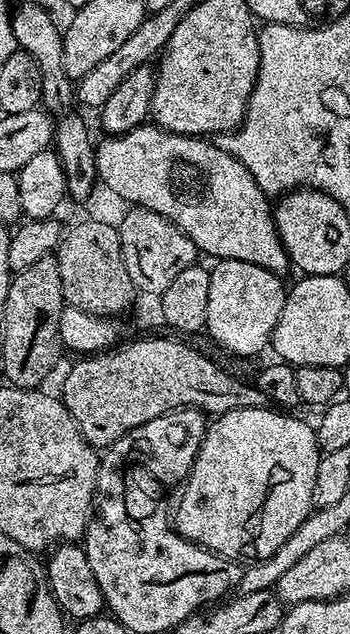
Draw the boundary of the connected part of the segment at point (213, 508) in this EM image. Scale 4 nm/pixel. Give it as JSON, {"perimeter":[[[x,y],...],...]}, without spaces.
{"perimeter":[[[274,407],[234,410],[228,411],[227,414],[215,416],[207,424],[206,434],[200,443],[198,453],[194,456],[194,465],[190,468],[190,476],[181,486],[182,498],[178,501],[178,510],[175,513],[173,510],[172,513],[172,524],[181,537],[204,547],[208,551],[219,553],[221,557],[231,559],[247,557],[245,560],[253,563],[260,559],[268,559],[268,555],[272,555],[272,551],[278,550],[283,545],[284,539],[288,539],[288,535],[292,535],[292,531],[296,531],[296,527],[300,527],[300,523],[304,523],[304,519],[315,508],[314,484],[316,483],[316,467],[318,466],[320,450],[314,434],[314,425],[311,422],[301,421],[298,417],[289,417],[289,415],[289,412],[279,411]]]}

